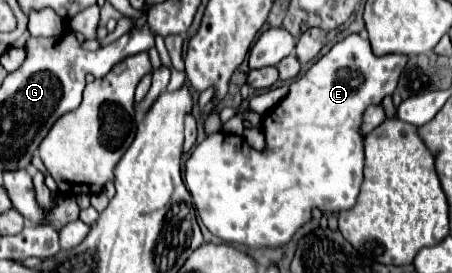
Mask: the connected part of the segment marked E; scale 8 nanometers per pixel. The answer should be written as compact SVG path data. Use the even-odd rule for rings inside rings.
M350 34L336 42L330 52L324 54L304 76L294 80L286 98L282 98L278 106L264 116L262 128L266 136L266 148L262 152L254 150L242 136L228 132L206 136L192 150L184 170L184 184L192 194L194 206L204 226L224 242L246 244L250 248L276 248L290 242L294 232L312 218L312 208L318 208L326 214L352 208L360 192L364 168L364 138L358 132L362 114L368 106L380 104L382 98L394 92L406 60L408 58L402 54L376 56L368 38Z

